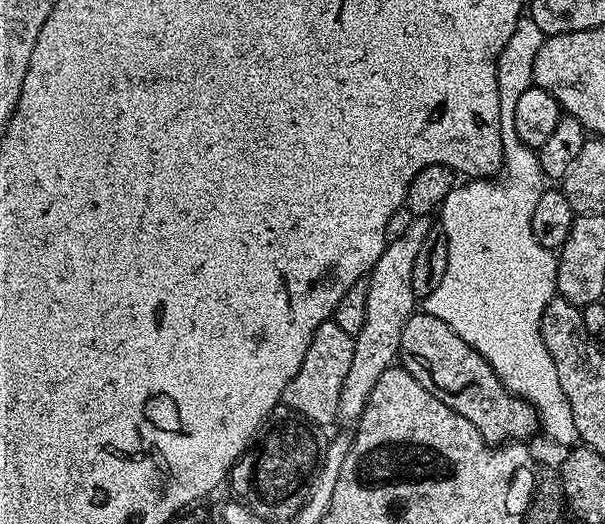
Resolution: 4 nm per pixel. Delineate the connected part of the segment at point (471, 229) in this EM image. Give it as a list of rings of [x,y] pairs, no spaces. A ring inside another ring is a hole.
[[[521,16],[514,34],[510,40],[506,40],[498,56],[496,75],[500,89],[500,131],[504,149],[502,173],[490,178],[465,181],[465,186],[453,185],[452,191],[446,196],[444,205],[438,211],[438,222],[443,226],[446,240],[450,244],[450,260],[446,260],[446,276],[442,276],[442,284],[438,284],[438,288],[434,288],[434,292],[422,300],[422,310],[445,322],[458,337],[470,344],[470,348],[477,350],[488,361],[490,368],[494,368],[498,380],[511,394],[525,398],[531,406],[535,406],[542,434],[553,438],[563,448],[572,448],[578,442],[578,428],[574,428],[570,400],[566,400],[566,392],[562,392],[562,384],[558,384],[558,368],[554,368],[554,360],[550,360],[546,344],[542,344],[540,331],[542,312],[546,312],[546,304],[557,297],[557,255],[542,248],[532,231],[534,208],[546,188],[546,179],[540,167],[539,153],[522,144],[522,140],[518,140],[518,132],[514,132],[514,104],[518,104],[526,88],[533,86],[534,60],[545,37],[542,28],[534,24],[531,16]]]

